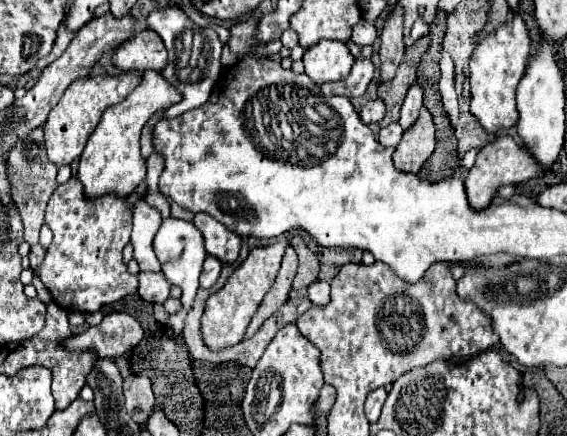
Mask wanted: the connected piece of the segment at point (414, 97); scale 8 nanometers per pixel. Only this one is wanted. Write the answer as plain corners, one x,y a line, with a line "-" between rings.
414,83
408,89
406,99
402,103
402,109
400,109
400,121
398,123
402,125
402,129
408,129
416,121
420,107
422,107
422,87
418,83

